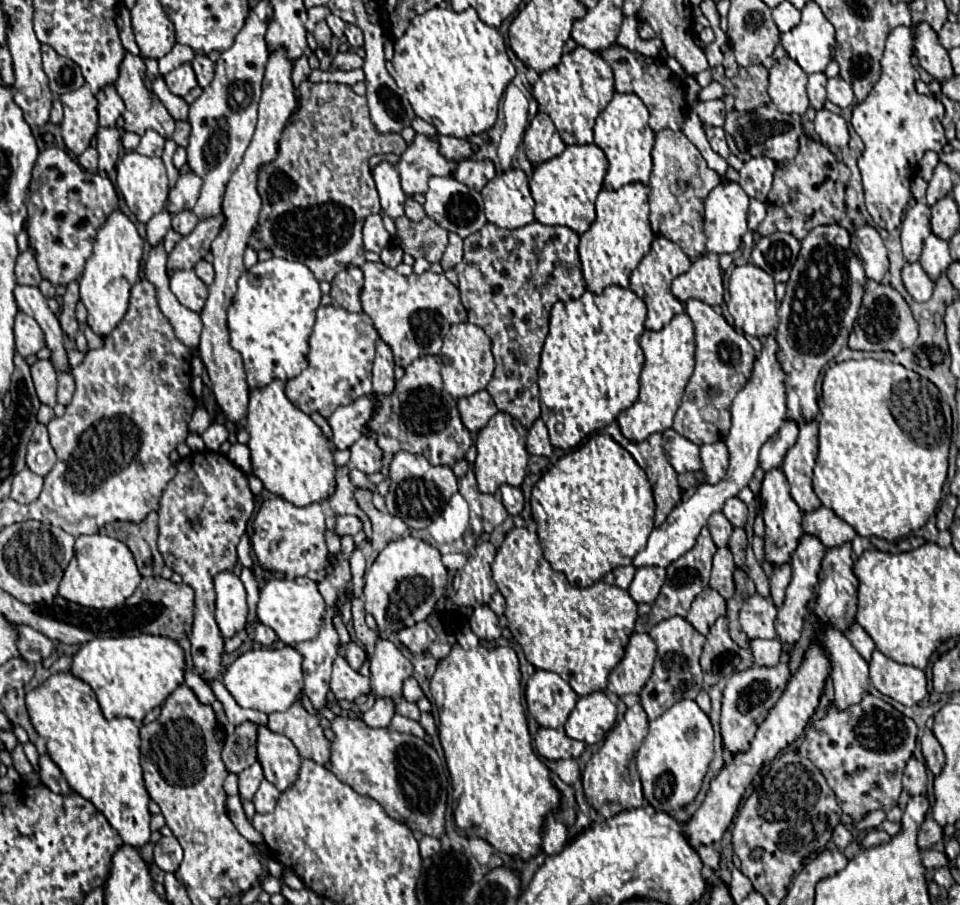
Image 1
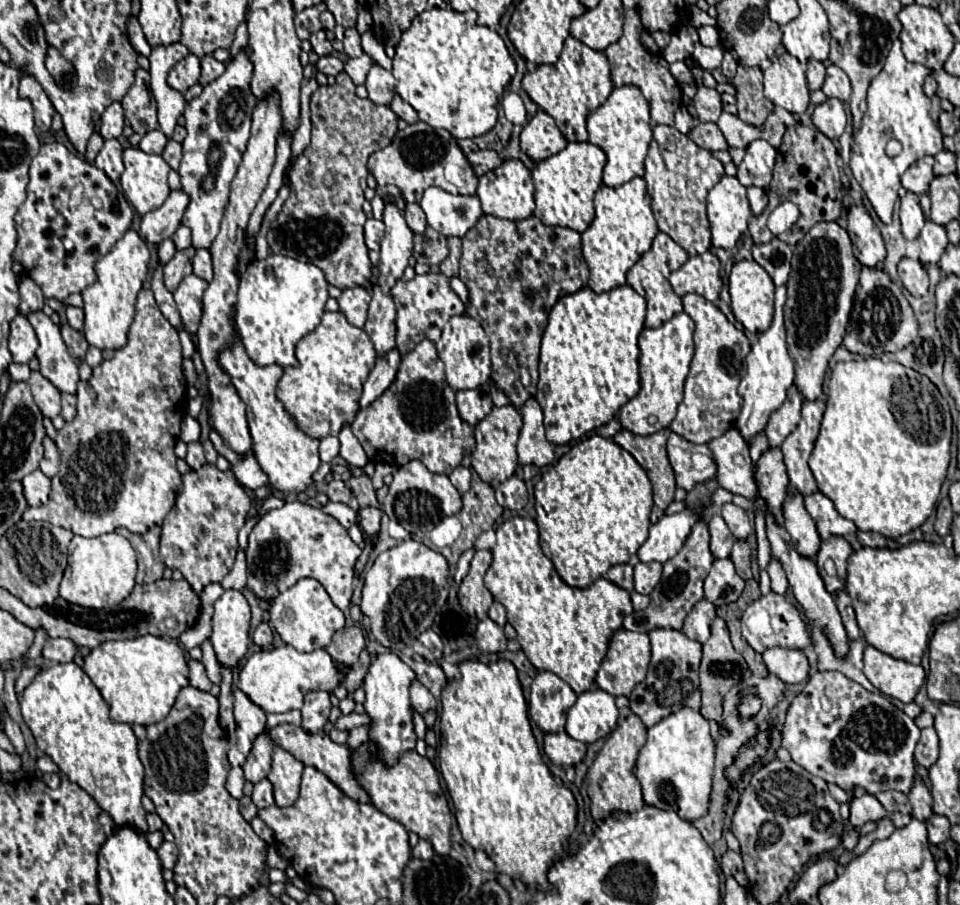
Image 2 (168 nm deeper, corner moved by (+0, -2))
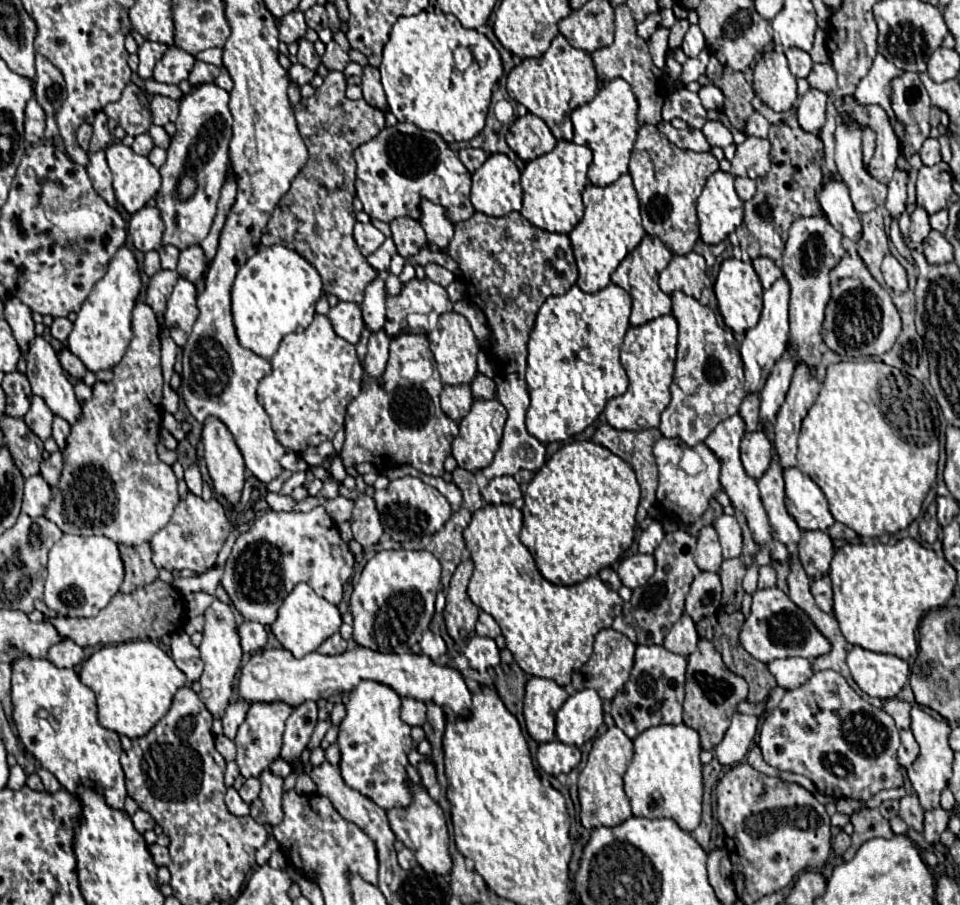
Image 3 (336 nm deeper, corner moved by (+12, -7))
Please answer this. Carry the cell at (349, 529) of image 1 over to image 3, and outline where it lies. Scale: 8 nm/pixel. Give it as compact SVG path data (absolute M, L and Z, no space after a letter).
M362 496L356 500L352 518L352 532L354 532L354 540L362 546L374 546L378 544L380 536L382 536L382 524L380 524L380 516L378 510L374 506L374 500L370 496Z

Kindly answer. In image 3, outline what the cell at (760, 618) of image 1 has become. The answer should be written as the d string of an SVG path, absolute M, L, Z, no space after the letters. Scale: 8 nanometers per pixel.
M780 588L756 590L750 614L746 616L740 630L740 646L760 662L770 662L776 658L800 656L800 658L816 658L830 650L830 642L816 630L808 616L794 606L794 602Z

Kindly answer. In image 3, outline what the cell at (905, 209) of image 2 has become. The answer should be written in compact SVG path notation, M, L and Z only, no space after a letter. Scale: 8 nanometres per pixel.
M896 170L892 180L888 182L888 198L884 206L892 218L900 216L906 210L906 182L908 182L908 174L902 170Z

